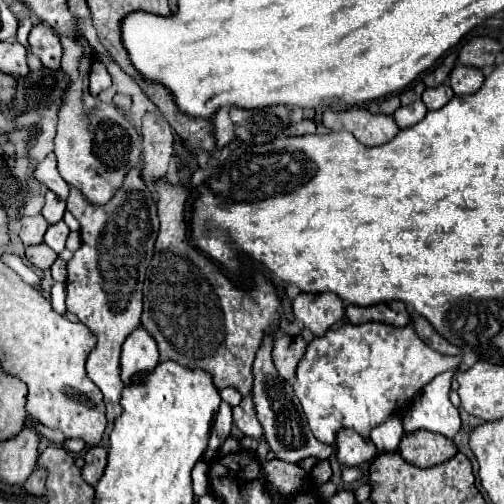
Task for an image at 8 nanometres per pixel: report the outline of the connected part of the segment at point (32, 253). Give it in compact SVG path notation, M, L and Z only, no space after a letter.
M45 243L41 245L33 245L33 247L27 247L27 261L39 269L49 269L55 259L57 259L57 253L51 249L51 247L45 247Z

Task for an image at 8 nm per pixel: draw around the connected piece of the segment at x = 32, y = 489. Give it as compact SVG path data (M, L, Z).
M35 469L23 483L23 489L33 497L41 497L45 493L45 469Z

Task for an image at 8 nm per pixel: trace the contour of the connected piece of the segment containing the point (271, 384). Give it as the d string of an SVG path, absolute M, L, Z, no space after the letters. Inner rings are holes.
M265 339L265 343L259 347L257 357L253 361L253 403L255 403L255 413L257 419L263 427L263 439L269 445L269 453L275 459L281 461L299 461L299 457L321 457L327 459L333 453L331 445L325 445L313 437L305 423L305 415L301 411L301 403L293 393L291 383L281 379L277 375L277 369L273 367L271 359L271 349L273 349L273 339Z

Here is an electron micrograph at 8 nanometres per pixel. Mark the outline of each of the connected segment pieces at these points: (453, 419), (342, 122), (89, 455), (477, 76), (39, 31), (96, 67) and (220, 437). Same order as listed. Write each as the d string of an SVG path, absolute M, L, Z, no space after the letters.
M447 371L437 375L437 379L429 381L421 393L417 393L403 411L403 429L417 431L427 429L433 433L447 435L449 439L459 431L461 419L459 411L449 401L449 387L455 371Z
M345 109L345 111L325 111L323 125L331 131L341 131L341 127L353 133L363 145L383 145L391 141L399 127L387 115L373 115L365 109Z
M91 447L85 453L85 465L81 469L83 481L89 485L95 485L99 481L99 477L103 475L105 463L107 463L107 449L105 447Z
M455 65L451 75L449 75L449 83L451 89L455 91L455 95L469 95L475 93L481 83L483 83L483 71L477 67L465 67L465 65Z
M37 23L31 29L29 47L31 47L31 53L35 53L47 69L51 71L59 69L63 47L59 43L59 35L55 35L55 31L51 31L47 25Z
M95 57L89 67L89 91L91 91L91 95L99 95L107 87L111 87L111 75L109 75L103 59Z
M221 401L221 407L215 415L215 421L213 421L213 429L211 429L211 437L209 437L209 447L207 447L207 453L205 453L205 461L209 461L217 449L221 447L221 443L231 435L231 405Z

